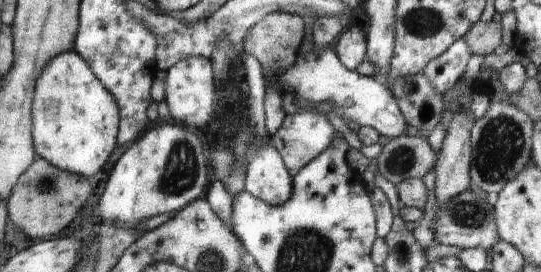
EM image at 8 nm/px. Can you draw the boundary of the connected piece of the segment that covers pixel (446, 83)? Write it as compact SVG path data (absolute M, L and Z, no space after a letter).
M464 37L457 39L443 55L439 55L433 59L427 67L424 68L423 74L427 76L427 80L431 80L431 84L435 86L435 90L444 96L449 90L457 84L465 72L465 66L472 56L469 52L469 46L465 42Z

